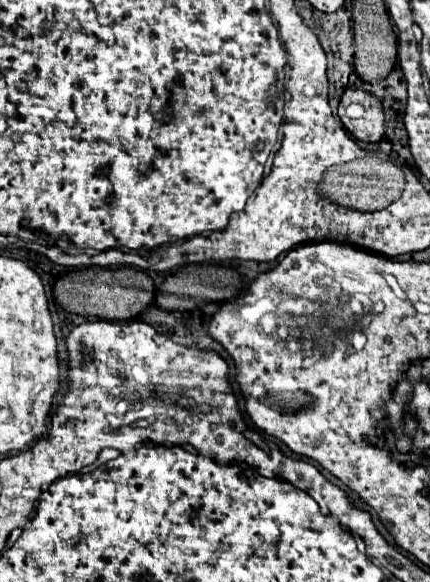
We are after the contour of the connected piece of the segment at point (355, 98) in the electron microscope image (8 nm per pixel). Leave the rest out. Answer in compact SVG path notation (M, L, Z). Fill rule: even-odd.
M348 88L342 98L340 98L340 106L338 106L338 116L342 120L342 124L346 126L346 130L362 140L362 142L380 142L384 136L384 112L382 112L382 104L376 96L372 96L370 92L364 92L360 88ZM348 104L360 104L364 106L364 116L358 120L352 120L346 116L346 106Z

